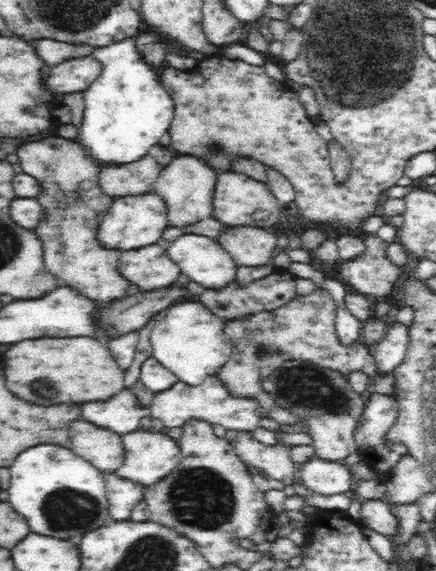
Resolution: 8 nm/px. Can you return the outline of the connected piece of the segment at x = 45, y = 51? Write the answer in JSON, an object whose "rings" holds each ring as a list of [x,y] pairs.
{"rings":[[[51,39],[34,41],[31,47],[34,47],[34,53],[39,55],[38,59],[45,61],[45,65],[49,67],[69,60],[88,58],[93,51],[91,47],[59,43]]]}

